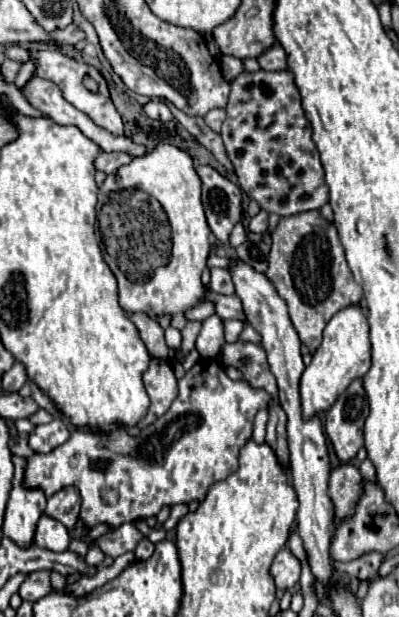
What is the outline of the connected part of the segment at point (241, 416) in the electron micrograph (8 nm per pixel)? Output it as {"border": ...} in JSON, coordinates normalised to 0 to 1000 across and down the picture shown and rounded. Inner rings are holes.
{"border":[[[501,582],[446,618],[446,634],[451,637],[426,663],[381,689],[356,695],[346,708],[306,695],[276,699],[266,705],[180,699],[180,708],[135,731],[70,741],[60,786],[110,793],[115,806],[170,786],[195,789],[206,806],[206,844],[221,854],[266,848],[281,857],[296,857],[306,848],[331,848],[336,841],[371,841],[391,835],[411,818],[476,815],[486,809],[506,812],[531,783],[566,776],[596,760],[596,731],[627,712],[637,673],[647,663],[672,660],[677,640],[667,634],[632,630],[617,618],[576,618],[546,582]],[[261,789],[276,789],[296,799],[296,812],[286,818],[271,818],[251,802]]]}

